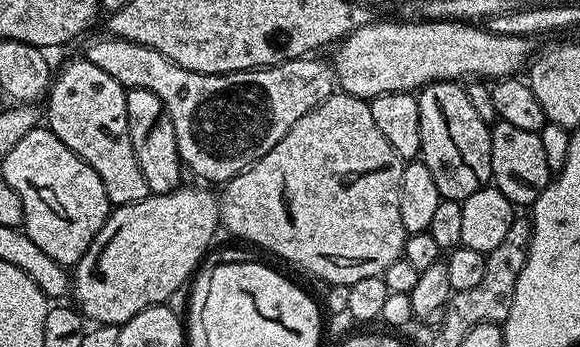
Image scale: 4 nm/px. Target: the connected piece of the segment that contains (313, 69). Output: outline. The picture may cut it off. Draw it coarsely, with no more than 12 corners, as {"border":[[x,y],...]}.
{"border":[[97,35],[83,51],[147,89],[179,157],[224,184],[335,93],[321,57],[204,75]]}

